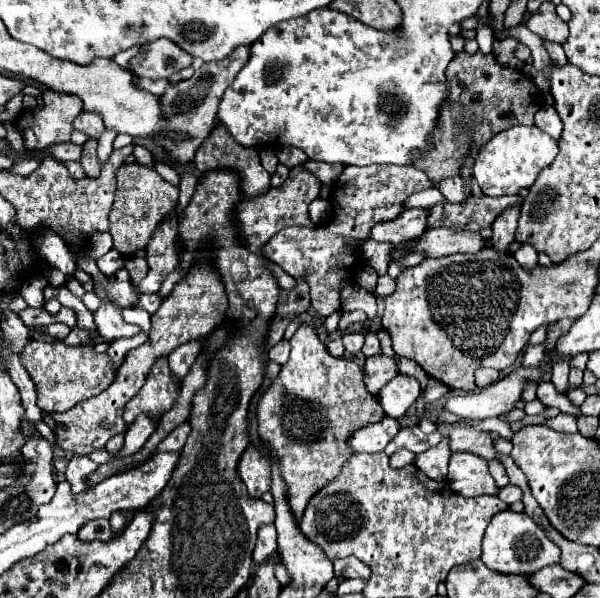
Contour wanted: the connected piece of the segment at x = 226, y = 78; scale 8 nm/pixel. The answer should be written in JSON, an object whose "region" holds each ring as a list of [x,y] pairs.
{"region":[[[242,45],[242,47],[234,49],[234,53],[230,53],[230,57],[226,57],[222,61],[204,63],[190,79],[172,83],[170,89],[166,89],[168,93],[160,99],[160,105],[162,105],[162,111],[166,113],[166,119],[170,121],[170,129],[178,129],[178,133],[190,133],[190,137],[194,137],[194,141],[190,141],[190,145],[178,145],[178,149],[170,149],[168,155],[172,159],[176,159],[180,165],[186,165],[188,161],[194,159],[196,149],[208,137],[208,133],[214,129],[214,125],[216,125],[214,109],[218,107],[222,93],[228,89],[228,85],[234,81],[234,77],[240,73],[240,69],[246,65],[248,59],[250,59],[250,45]]]}

